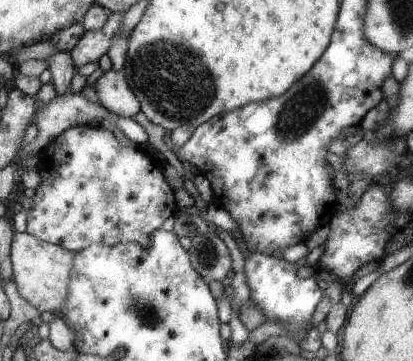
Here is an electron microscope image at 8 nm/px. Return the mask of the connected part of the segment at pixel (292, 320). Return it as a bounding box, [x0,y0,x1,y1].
[244,250,321,342]

